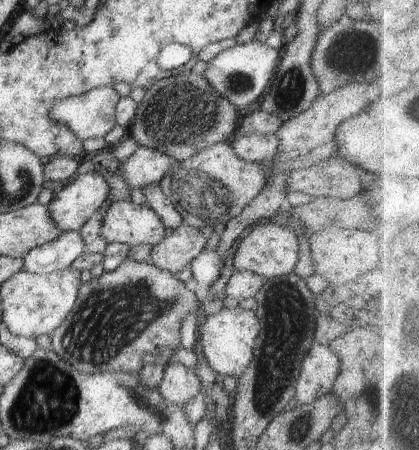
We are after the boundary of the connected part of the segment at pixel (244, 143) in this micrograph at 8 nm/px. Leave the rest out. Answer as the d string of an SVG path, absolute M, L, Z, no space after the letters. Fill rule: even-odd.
M254 133L234 137L230 144L241 159L271 166L277 156L279 140L274 135Z

